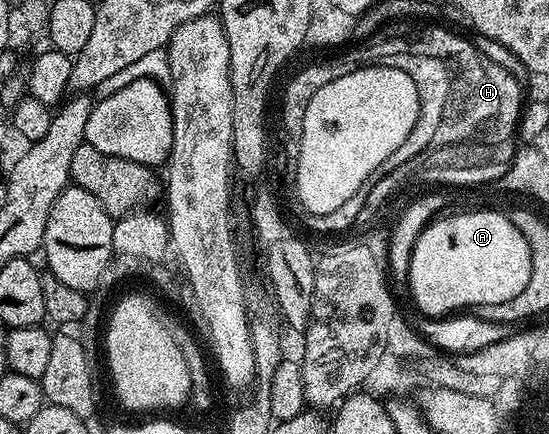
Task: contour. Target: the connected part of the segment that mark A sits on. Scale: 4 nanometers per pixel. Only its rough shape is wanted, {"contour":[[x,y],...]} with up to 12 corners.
{"contour":[[502,212],[428,223],[407,288],[418,313],[505,304],[531,278]]}

